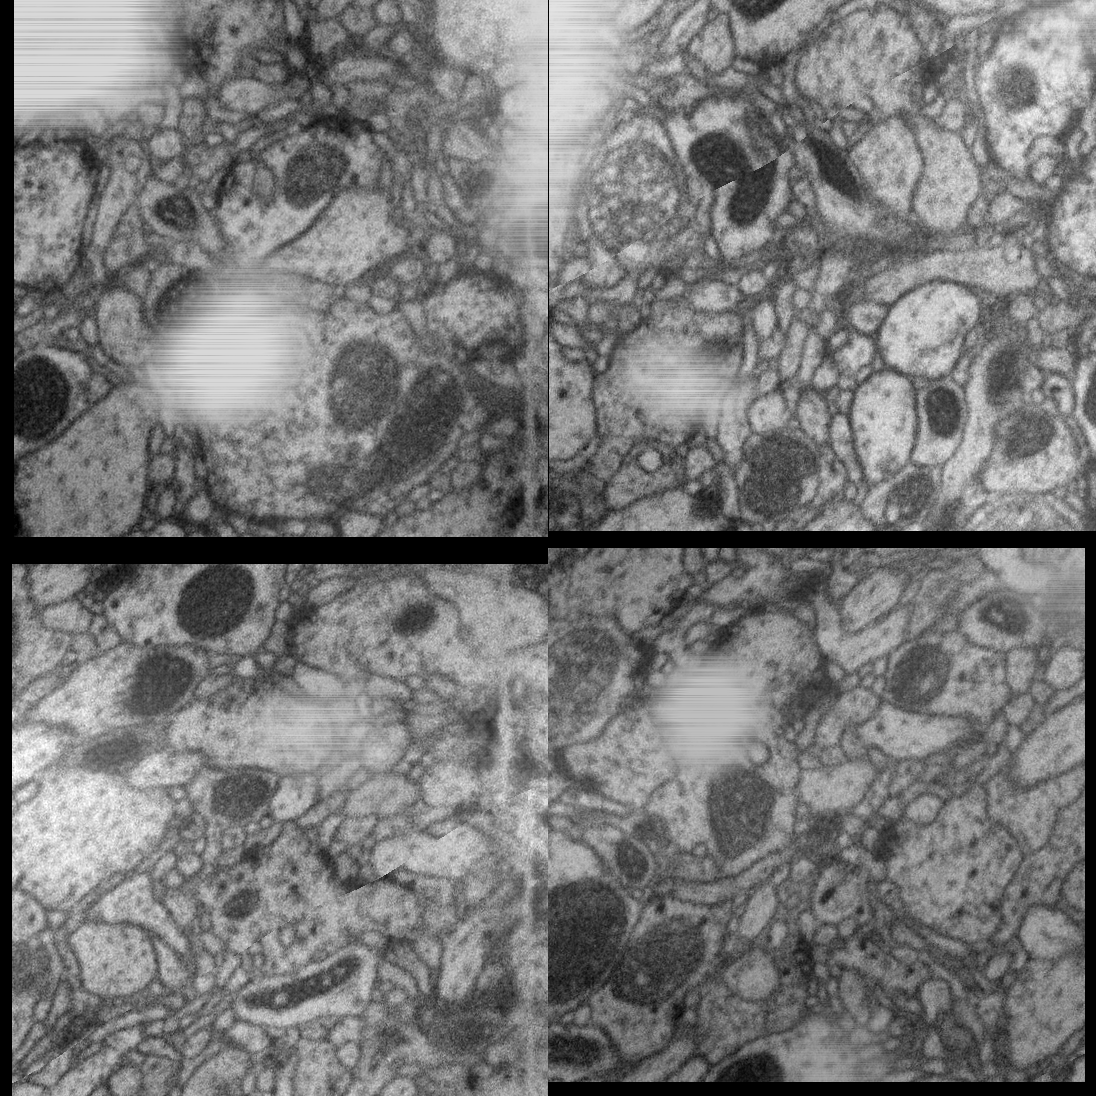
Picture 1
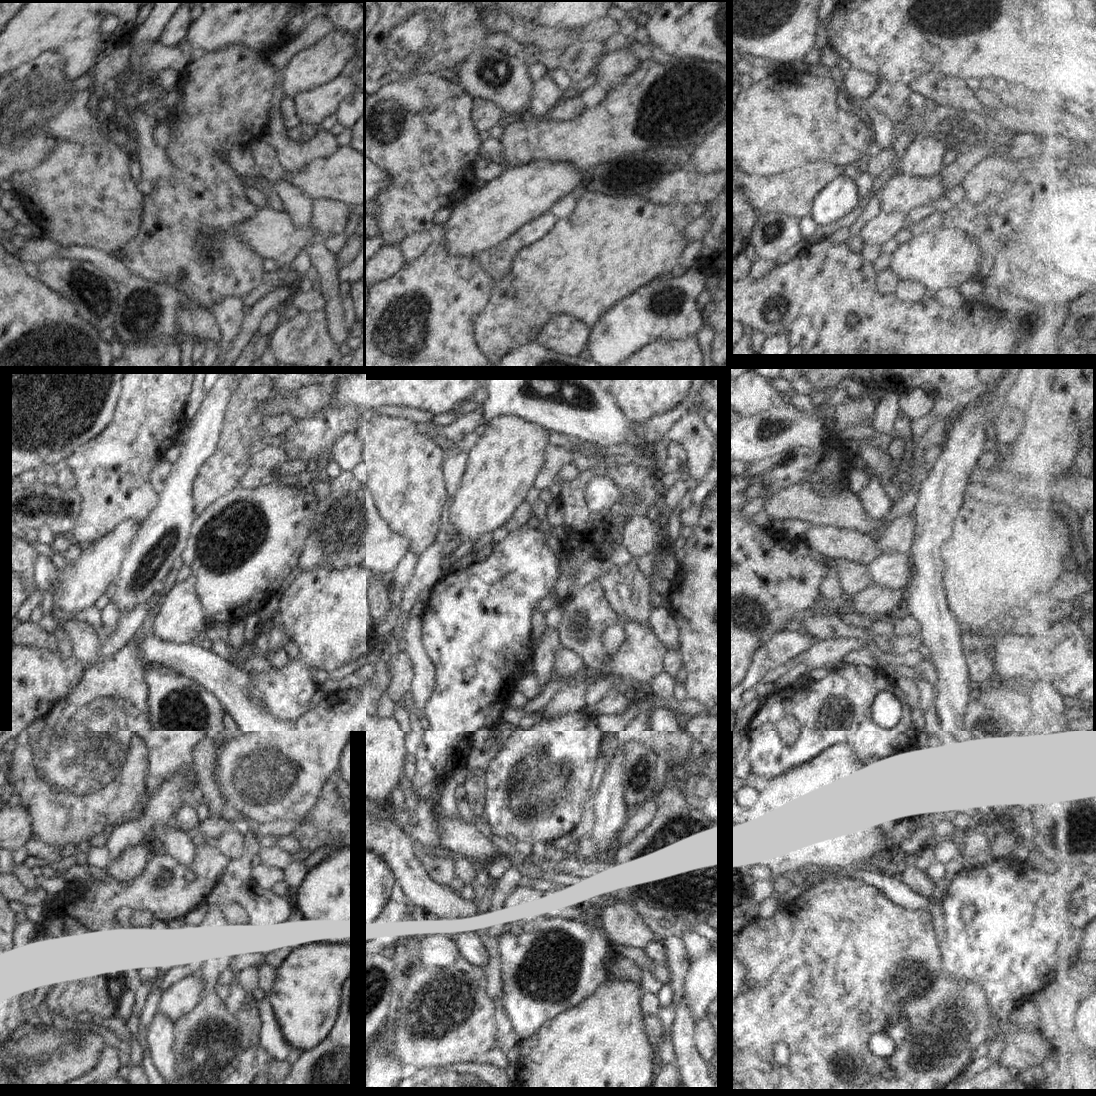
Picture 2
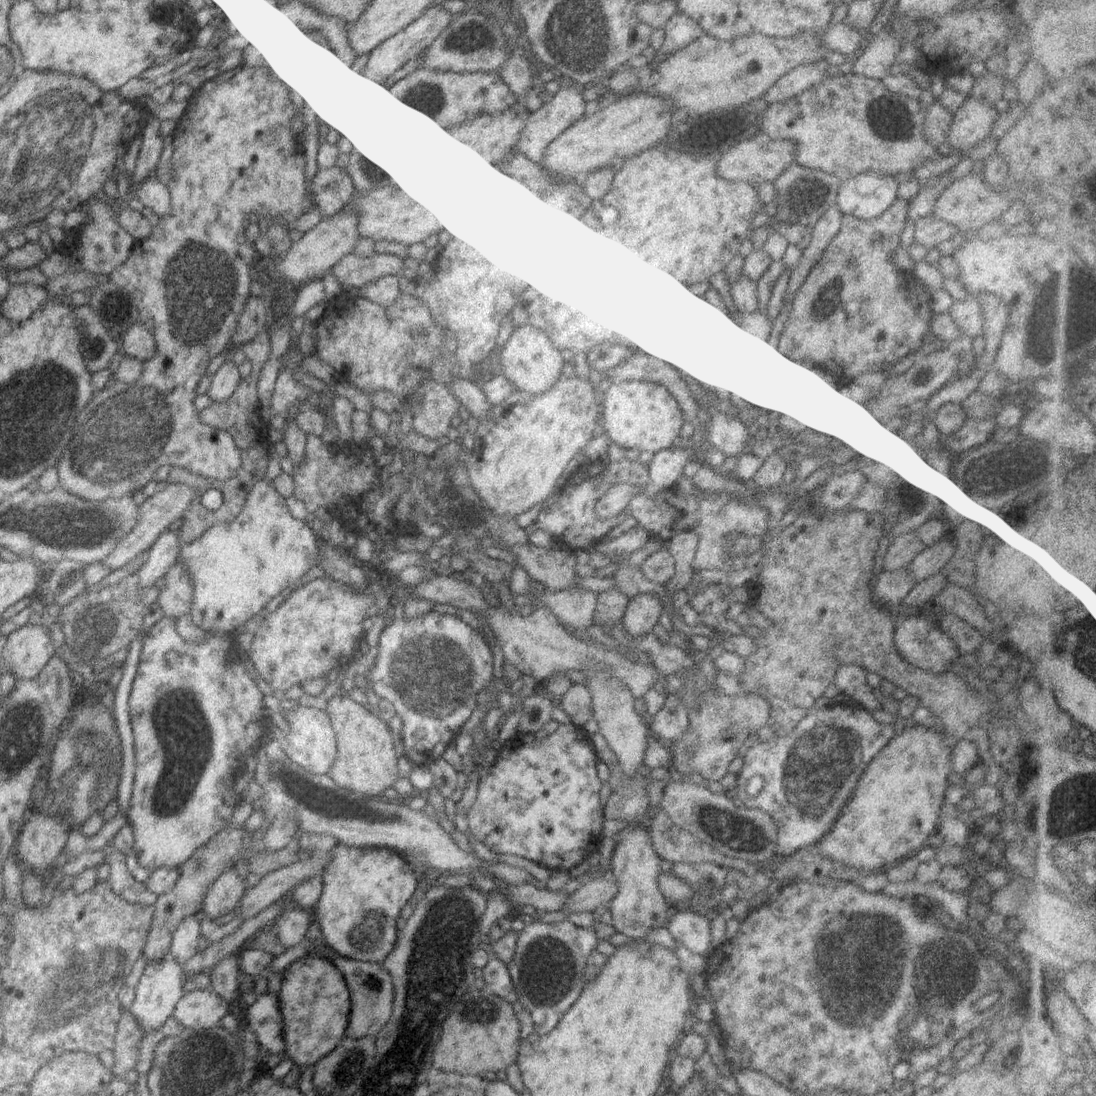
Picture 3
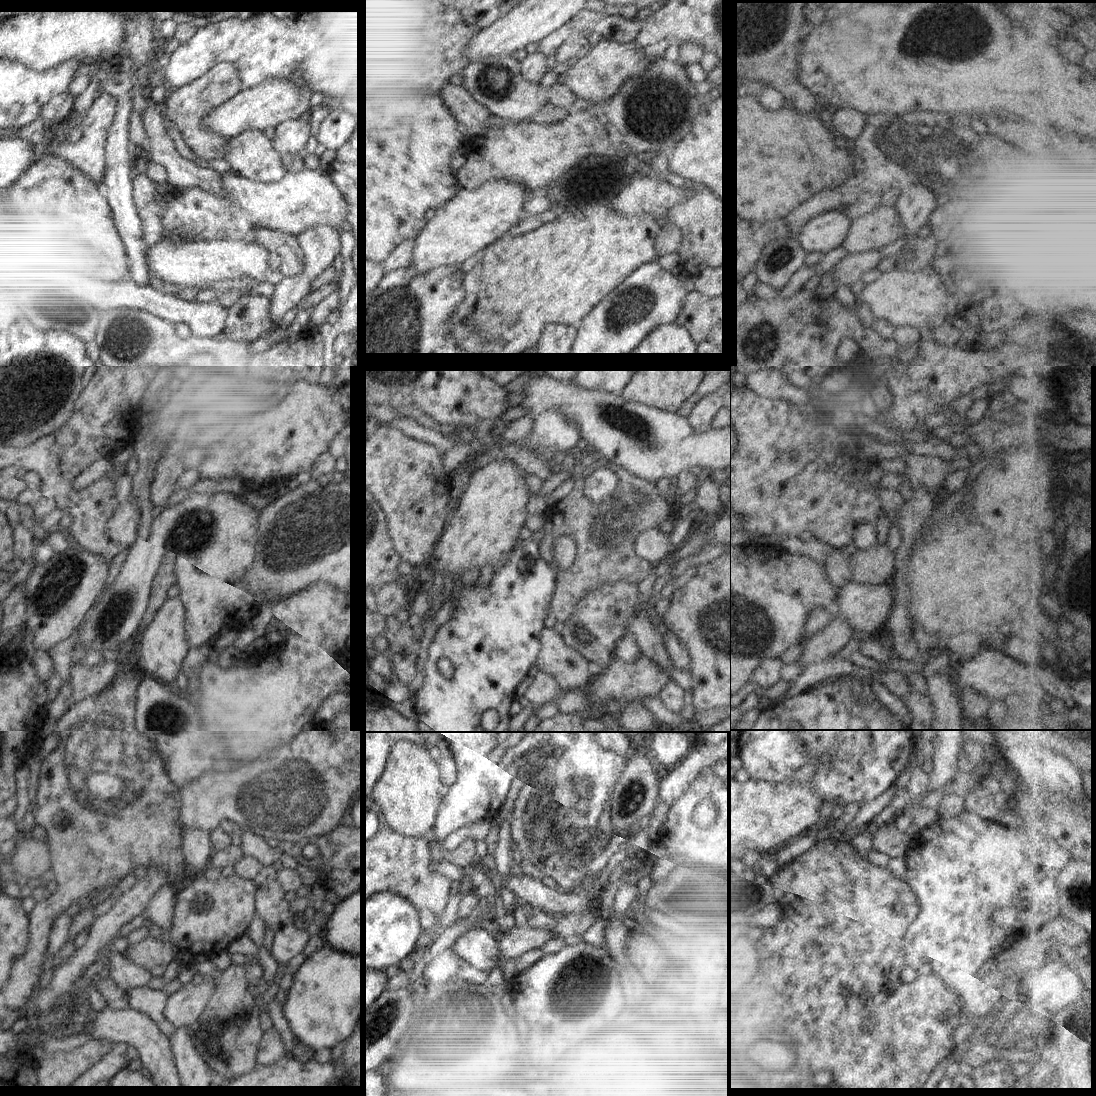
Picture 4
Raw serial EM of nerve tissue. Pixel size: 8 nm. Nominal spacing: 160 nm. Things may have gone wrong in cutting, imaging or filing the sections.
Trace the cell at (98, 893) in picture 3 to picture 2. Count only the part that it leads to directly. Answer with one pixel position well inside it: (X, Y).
(79, 926)

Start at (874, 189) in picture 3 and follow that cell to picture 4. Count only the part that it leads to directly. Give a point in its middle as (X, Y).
(828, 231)

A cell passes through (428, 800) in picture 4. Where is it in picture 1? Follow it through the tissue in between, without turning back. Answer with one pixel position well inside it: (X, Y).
(951, 181)

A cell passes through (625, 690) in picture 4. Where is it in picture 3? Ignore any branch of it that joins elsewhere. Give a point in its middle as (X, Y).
(643, 614)

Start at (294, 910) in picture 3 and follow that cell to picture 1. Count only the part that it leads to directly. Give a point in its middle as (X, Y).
(859, 351)

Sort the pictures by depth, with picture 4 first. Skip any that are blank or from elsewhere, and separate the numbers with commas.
4, 2, 1, 3

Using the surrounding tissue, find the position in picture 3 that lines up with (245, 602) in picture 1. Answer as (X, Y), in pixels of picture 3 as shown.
(816, 2)

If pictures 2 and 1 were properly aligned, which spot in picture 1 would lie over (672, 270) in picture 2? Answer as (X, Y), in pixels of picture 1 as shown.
(132, 859)

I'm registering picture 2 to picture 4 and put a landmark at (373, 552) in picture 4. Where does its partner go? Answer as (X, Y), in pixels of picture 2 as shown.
(370, 548)

